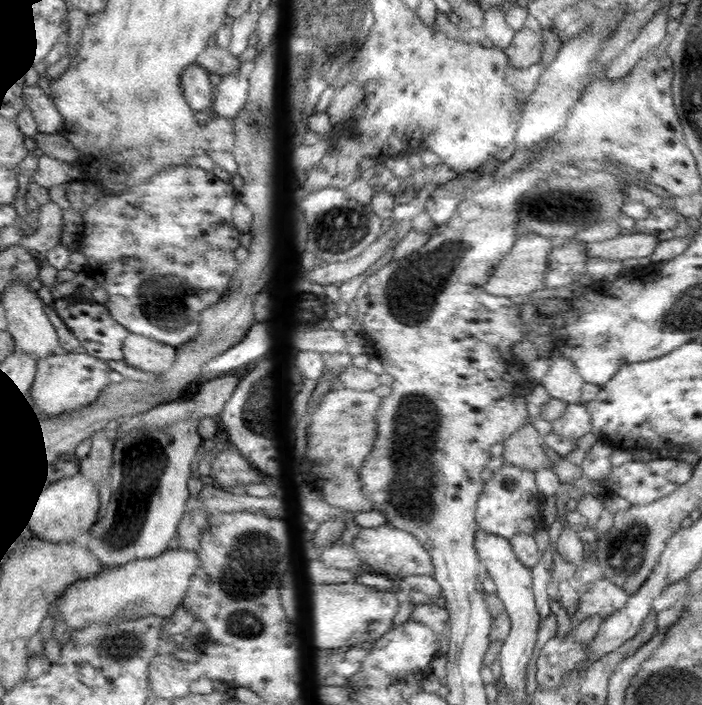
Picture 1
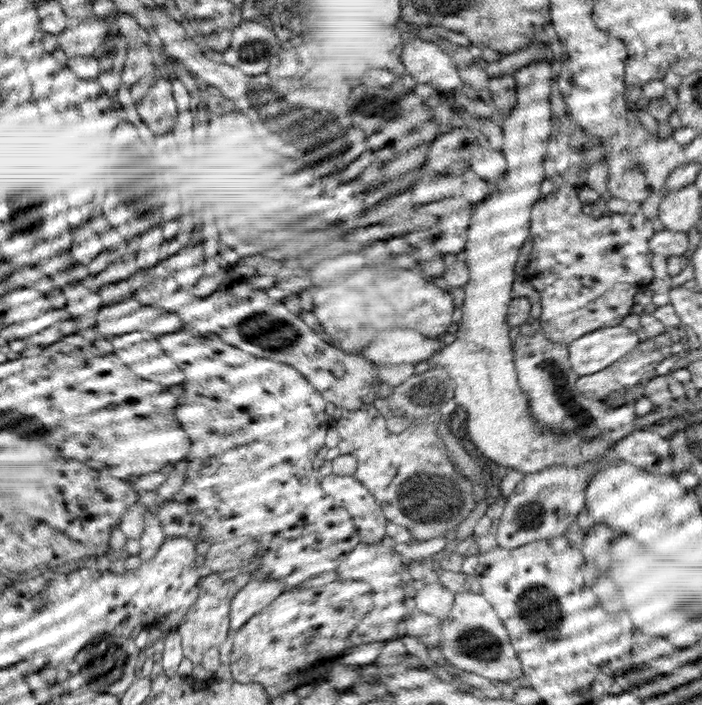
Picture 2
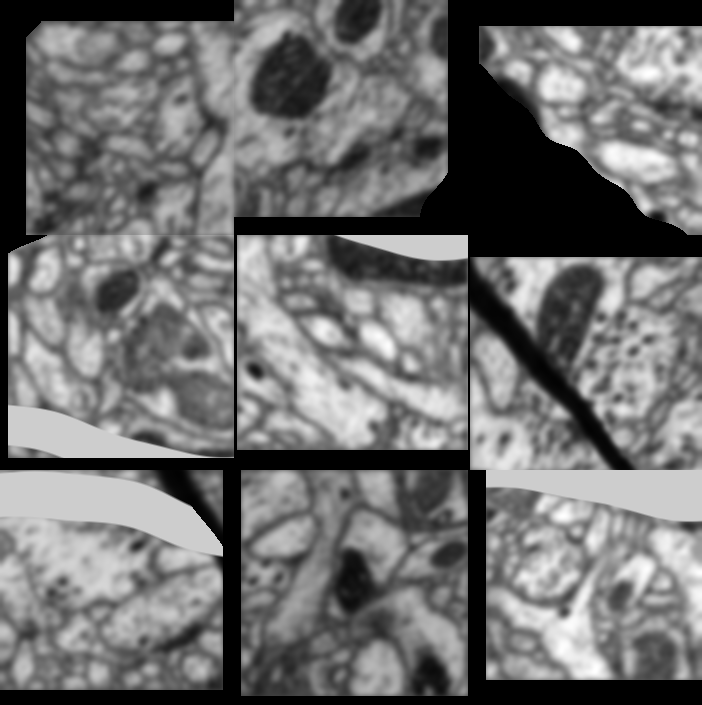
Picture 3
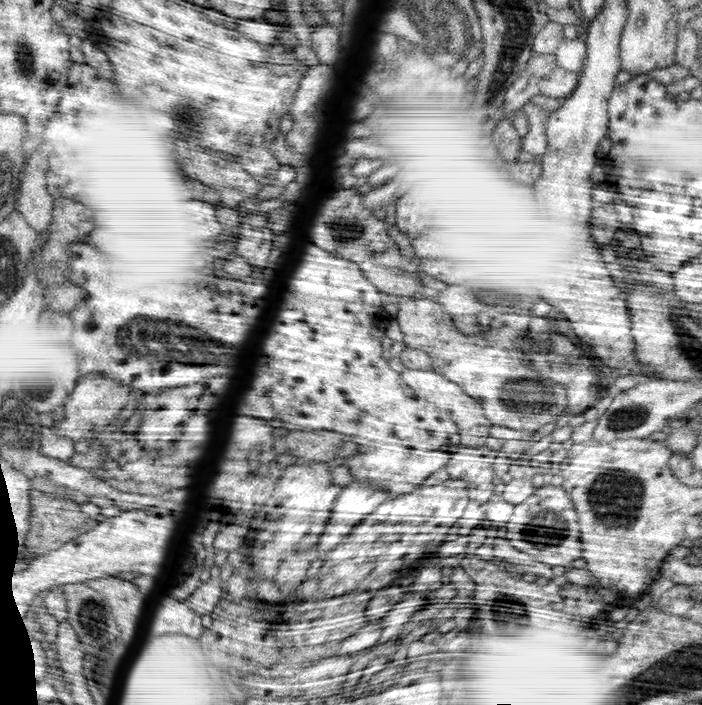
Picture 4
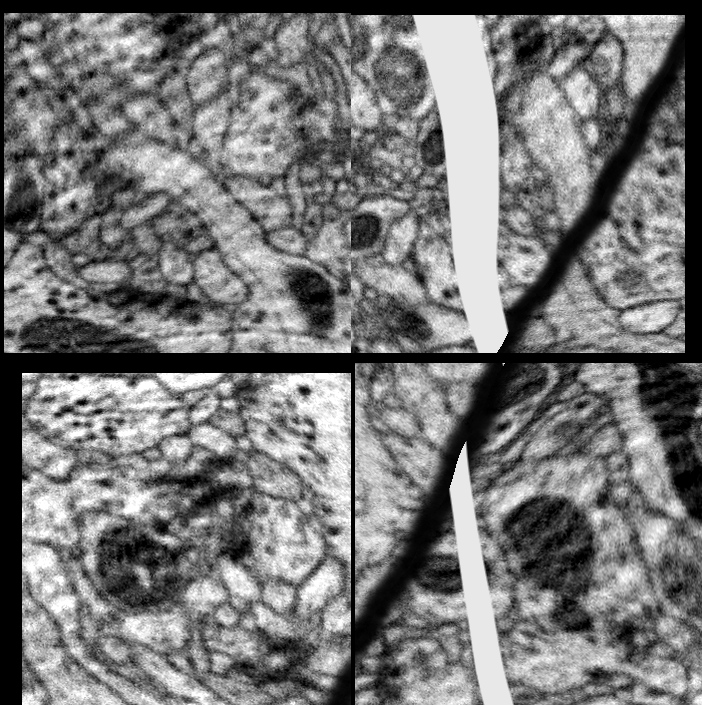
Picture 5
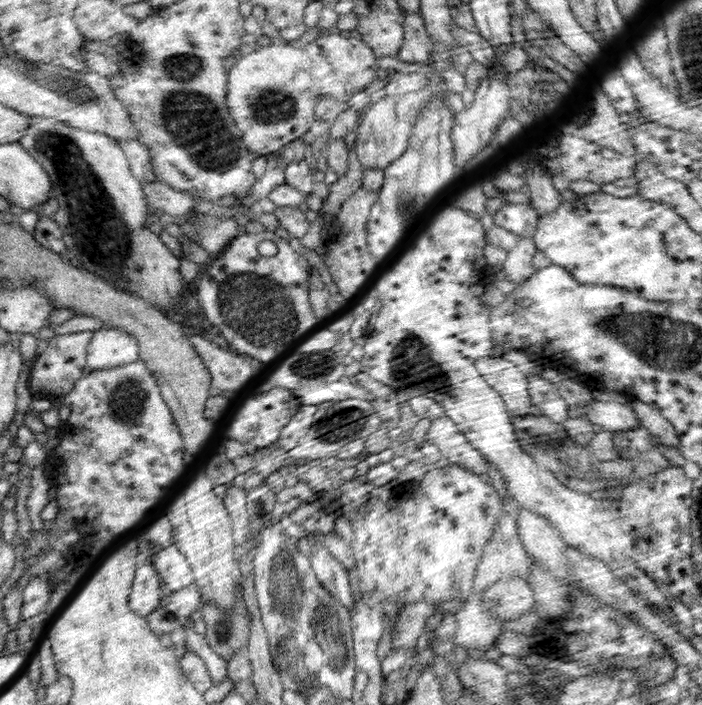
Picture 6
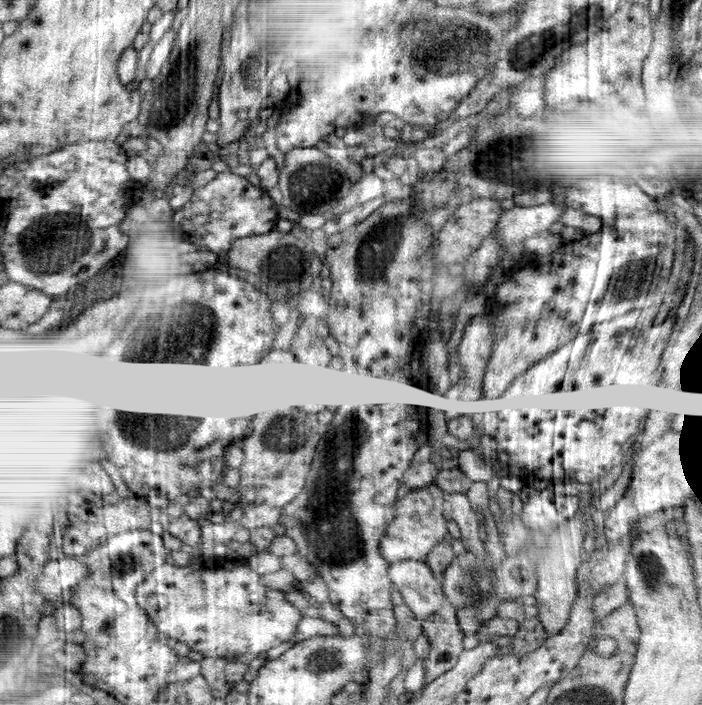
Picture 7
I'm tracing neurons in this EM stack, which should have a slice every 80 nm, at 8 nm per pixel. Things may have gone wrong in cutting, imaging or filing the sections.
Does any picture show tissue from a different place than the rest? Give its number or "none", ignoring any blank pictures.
none

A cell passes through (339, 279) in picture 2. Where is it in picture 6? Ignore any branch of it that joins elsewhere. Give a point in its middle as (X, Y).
(346, 419)

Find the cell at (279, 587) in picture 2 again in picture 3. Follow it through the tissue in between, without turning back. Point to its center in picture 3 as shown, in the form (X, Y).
(168, 561)

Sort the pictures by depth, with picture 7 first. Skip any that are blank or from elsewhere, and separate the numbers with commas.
7, 1, 6, 5, 3, 4, 2

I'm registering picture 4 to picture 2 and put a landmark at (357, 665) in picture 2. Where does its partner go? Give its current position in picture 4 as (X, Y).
(450, 558)

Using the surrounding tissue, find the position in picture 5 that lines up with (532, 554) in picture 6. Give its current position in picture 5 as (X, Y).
(184, 115)

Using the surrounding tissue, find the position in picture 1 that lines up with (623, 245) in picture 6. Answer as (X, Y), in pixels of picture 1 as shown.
(673, 396)

